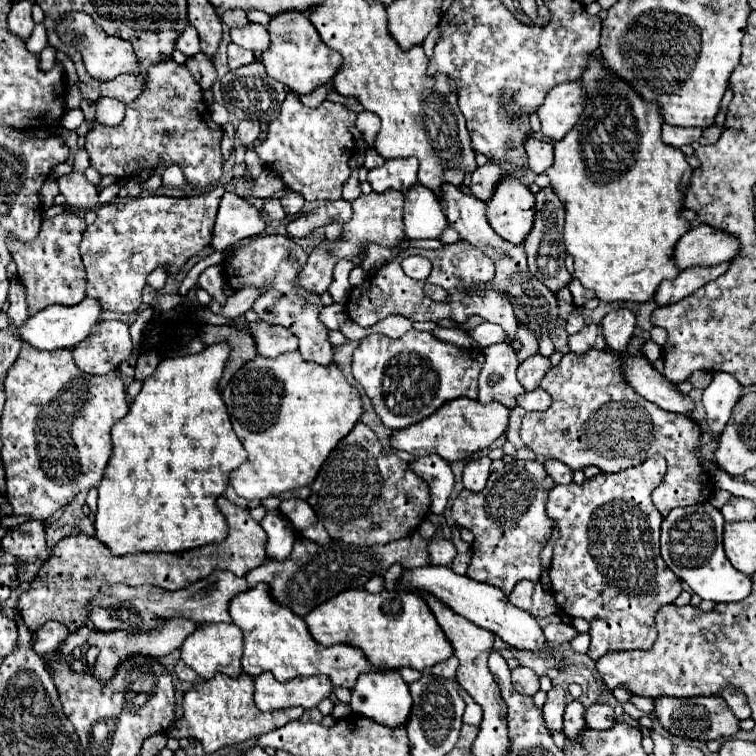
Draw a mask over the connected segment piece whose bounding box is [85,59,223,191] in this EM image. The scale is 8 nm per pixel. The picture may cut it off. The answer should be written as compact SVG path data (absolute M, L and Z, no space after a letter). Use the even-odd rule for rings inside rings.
M173 59L149 67L143 93L139 99L127 103L125 117L119 125L109 127L95 121L85 139L91 167L101 175L113 175L117 179L131 179L141 171L163 175L167 167L179 165L189 189L205 191L217 185L223 173L219 153L223 129L213 129L209 107L203 101L203 89L195 83L187 67Z

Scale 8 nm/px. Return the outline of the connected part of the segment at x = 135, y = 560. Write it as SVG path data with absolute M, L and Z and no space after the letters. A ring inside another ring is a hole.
M225 497L217 499L217 507L225 515L229 523L229 535L221 543L203 545L197 549L189 549L183 553L131 553L131 555L113 555L109 547L105 547L97 537L89 537L87 533L75 533L63 537L53 549L49 559L43 561L39 573L29 583L29 589L21 593L17 599L17 609L23 617L23 623L29 631L37 631L47 621L61 621L71 631L77 631L89 619L93 607L89 607L91 599L101 593L103 585L153 585L167 591L185 587L187 583L209 575L213 569L231 569L235 575L243 577L253 567L265 563L265 531L257 521L251 519L249 511L235 507Z

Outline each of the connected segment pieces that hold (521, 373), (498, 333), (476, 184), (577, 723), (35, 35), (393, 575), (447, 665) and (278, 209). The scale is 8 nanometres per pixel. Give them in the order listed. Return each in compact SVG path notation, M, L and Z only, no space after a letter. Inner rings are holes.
M535 353L531 357L527 357L519 369L517 369L517 379L521 381L521 385L527 389L527 391L533 391L539 387L539 381L543 379L543 375L547 373L547 369L551 367L549 359L543 357L541 353Z
M481 323L479 327L475 327L473 331L469 331L469 335L483 347L489 347L489 345L495 345L495 343L501 343L507 339L507 333L503 331L503 327L495 325L495 323Z
M485 163L483 167L477 167L471 175L471 185L469 185L471 195L481 201L487 201L491 197L491 191L495 189L495 183L505 173L507 173L505 169L501 169L499 165L493 165L493 163Z
M571 701L565 707L565 729L563 729L563 733L569 739L575 739L575 735L585 727L585 723L583 723L583 711L585 711L585 707L579 701Z
M39 23L35 25L31 36L26 41L26 47L30 52L39 54L48 44L47 42L46 29L43 23Z
M393 563L385 573L385 589L395 589L395 581L403 573L403 567L399 563Z
M449 657L449 659L437 663L437 665L431 669L431 673L439 675L439 677L447 677L447 679L453 679L453 677L455 677L455 671L457 671L457 659L455 659L455 657Z
M267 199L267 201L265 201L265 205L263 205L263 211L265 211L265 213L267 213L267 217L269 217L269 219L273 219L273 221L289 219L289 215L287 215L287 213L285 213L285 209L281 207L279 199Z

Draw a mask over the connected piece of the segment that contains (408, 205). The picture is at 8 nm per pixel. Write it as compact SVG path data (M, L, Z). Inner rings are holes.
M421 183L405 193L405 235L409 239L437 239L449 225L435 193Z

